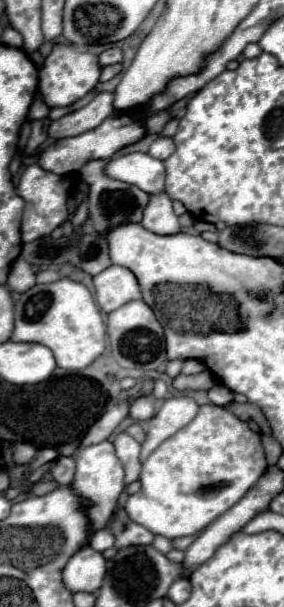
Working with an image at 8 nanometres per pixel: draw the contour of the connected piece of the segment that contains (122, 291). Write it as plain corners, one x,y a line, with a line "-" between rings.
110,266
96,274
92,280
96,290
96,302
106,314
130,300
142,298
134,274
124,266

